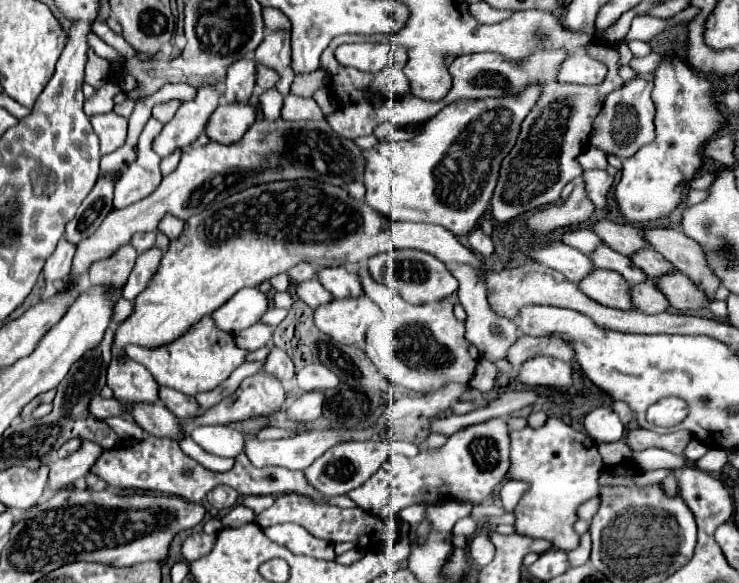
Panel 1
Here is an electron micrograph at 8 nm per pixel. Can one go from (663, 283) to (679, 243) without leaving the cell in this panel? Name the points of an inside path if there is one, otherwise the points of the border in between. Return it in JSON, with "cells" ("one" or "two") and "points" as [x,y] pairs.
{"cells":"two","points":[[675,271],[680,271],[682,274],[689,276],[702,290],[704,290],[704,292],[709,297],[712,298]]}

